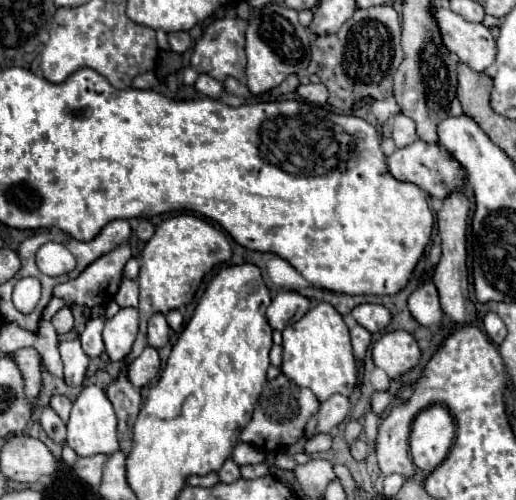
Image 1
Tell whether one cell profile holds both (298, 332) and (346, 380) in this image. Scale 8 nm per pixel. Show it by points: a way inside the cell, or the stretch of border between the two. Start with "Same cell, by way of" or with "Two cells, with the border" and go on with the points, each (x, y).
Same cell, by way of (315, 341), (327, 361)

